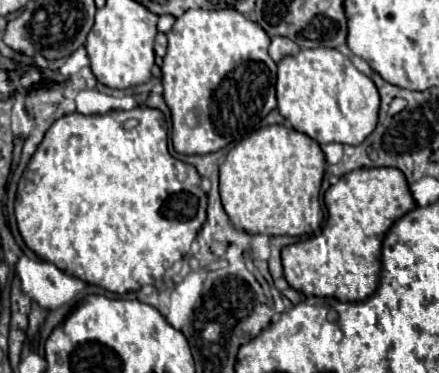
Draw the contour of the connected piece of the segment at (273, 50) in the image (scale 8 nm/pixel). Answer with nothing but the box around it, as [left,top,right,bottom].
[268,36,298,62]

